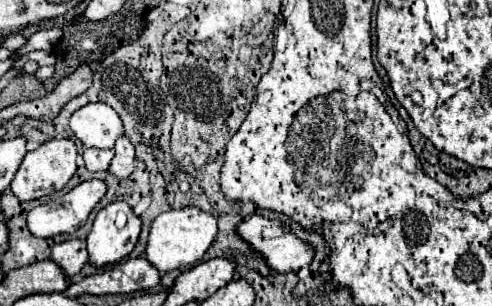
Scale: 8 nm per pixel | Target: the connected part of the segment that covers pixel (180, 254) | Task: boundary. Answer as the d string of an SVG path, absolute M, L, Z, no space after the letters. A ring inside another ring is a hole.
M184 207L184 209L178 209L178 211L170 209L166 213L160 213L150 225L148 243L146 243L146 259L160 273L190 267L190 265L194 265L202 259L202 255L214 243L216 233L218 233L216 219L210 213L204 213L196 207Z

